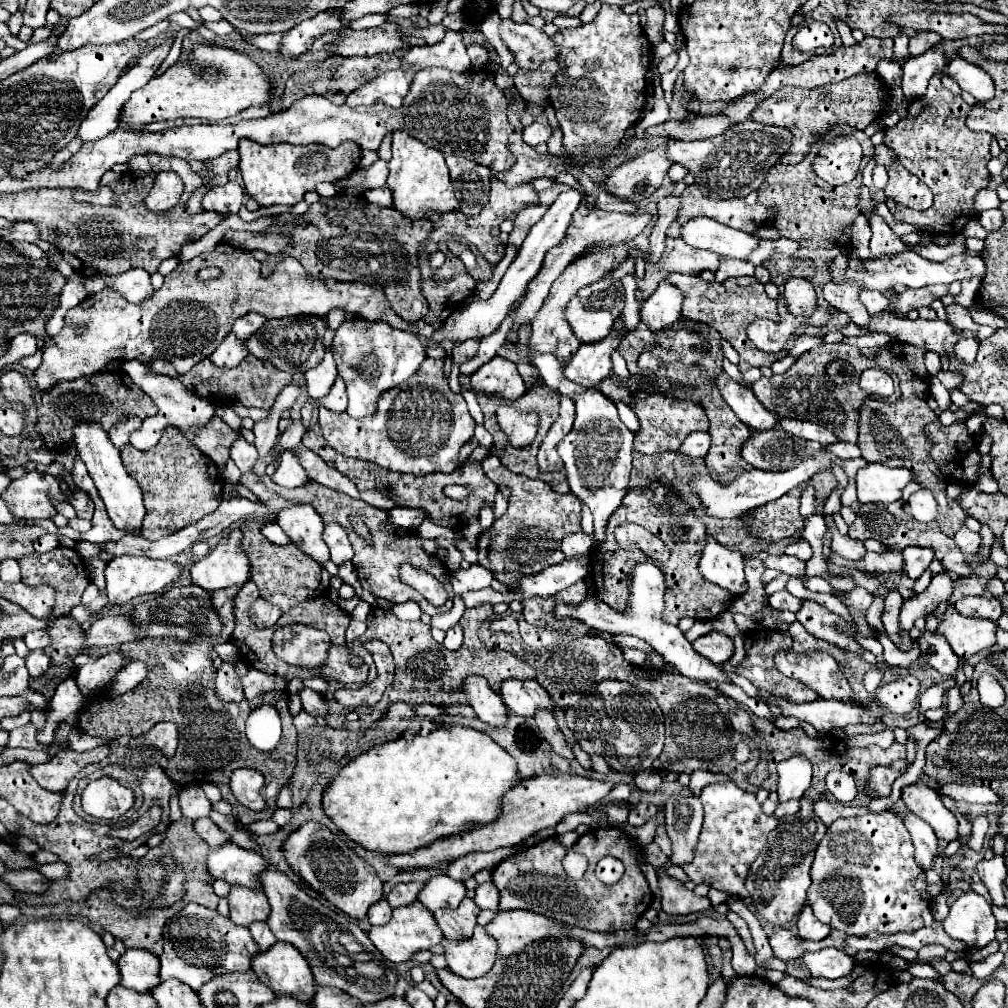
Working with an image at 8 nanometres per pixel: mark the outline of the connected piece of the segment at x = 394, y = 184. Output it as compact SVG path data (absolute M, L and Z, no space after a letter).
M393 131L393 157L389 161L387 181L389 189L393 191L393 207L409 219L423 219L427 211L449 213L459 207L443 153L407 135L405 131Z

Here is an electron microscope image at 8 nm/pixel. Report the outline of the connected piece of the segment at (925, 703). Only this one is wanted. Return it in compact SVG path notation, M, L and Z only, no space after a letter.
M949 677L947 681L943 681L943 683L939 685L934 685L927 690L925 690L919 697L920 704L920 721L924 723L925 717L924 713L932 708L940 708L942 706L942 697L945 691L951 689L951 687L955 687L957 685L957 681L955 681L955 677Z

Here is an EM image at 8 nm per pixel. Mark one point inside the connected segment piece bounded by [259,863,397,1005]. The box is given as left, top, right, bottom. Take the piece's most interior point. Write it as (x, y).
(339, 952)

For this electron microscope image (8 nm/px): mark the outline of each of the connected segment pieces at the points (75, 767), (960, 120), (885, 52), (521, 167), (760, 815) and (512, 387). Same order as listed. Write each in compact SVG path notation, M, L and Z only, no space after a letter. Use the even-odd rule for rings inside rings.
M101 745L91 751L83 751L83 753L65 749L59 755L55 755L49 763L31 765L29 769L41 787L52 792L62 792L67 788L69 779L73 779L73 775L77 775L87 763L105 759L109 751L111 751L109 745Z
M943 73L933 75L927 93L909 103L907 117L903 117L895 127L885 129L885 145L893 149L893 153L899 157L899 163L907 171L919 175L919 179L933 191L933 207L927 211L909 213L908 209L893 199L888 198L885 203L898 222L913 223L919 227L919 231L931 235L957 235L963 231L965 223L975 217L973 197L977 189L987 185L987 161L991 159L989 145L993 135L975 133L965 125L965 117L971 105L960 95L953 95L951 91L943 89L941 77Z
M865 37L861 43L853 45L853 47L839 47L835 53L831 55L817 55L817 57L811 57L809 61L801 63L801 65L777 65L771 73L769 73L768 85L764 85L763 88L760 88L755 94L759 99L763 97L770 96L777 85L781 87L803 87L803 89L817 89L821 85L829 85L829 83L839 83L851 75L857 75L857 73L871 73L875 71L875 65L879 59L893 59L893 51L891 51L891 39L877 39L877 37ZM775 81L775 84L774 84ZM768 86L768 87L767 87ZM775 87L775 88L774 88Z
M513 133L509 137L509 147L517 155L517 163L509 171L495 173L509 187L519 183L531 183L537 177L555 177L557 173L567 173L567 165L561 159L553 157L551 153L537 153L523 141L521 133Z
M731 781L703 787L701 801L705 807L703 829L695 847L695 857L691 863L683 865L683 871L695 885L707 883L729 895L749 897L745 889L749 867L765 847L769 833L777 827L777 817L765 815L757 797Z
M493 357L489 363L479 367L471 375L471 385L475 391L501 395L503 399L517 399L527 391L517 365L505 357Z

